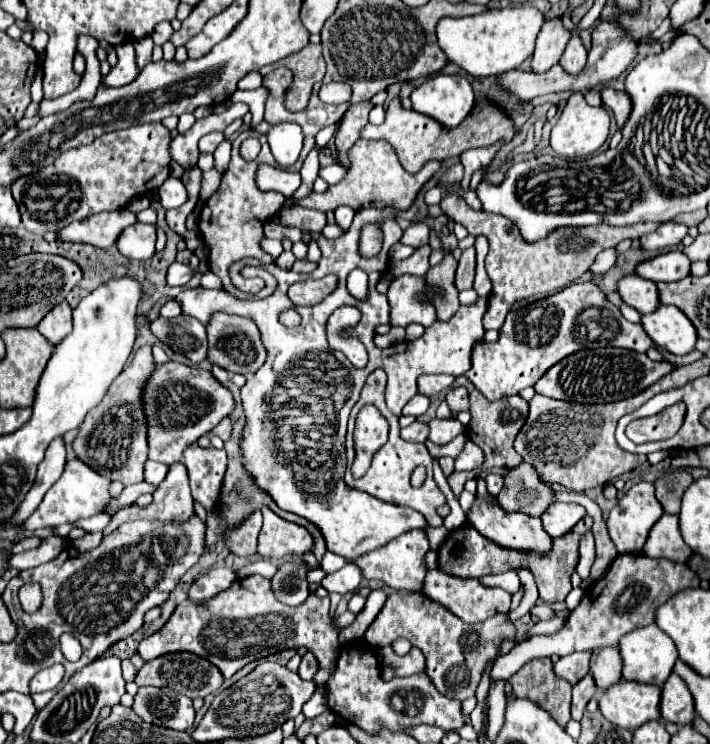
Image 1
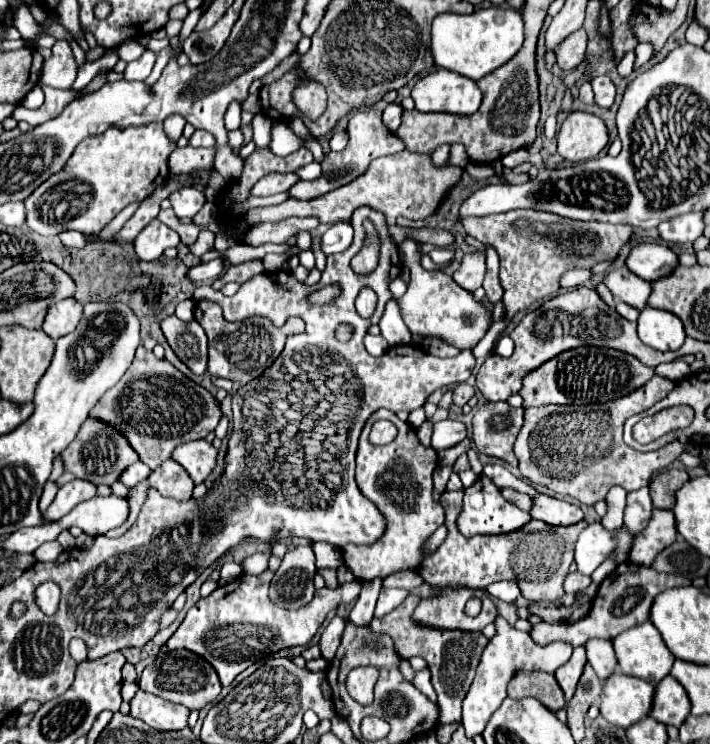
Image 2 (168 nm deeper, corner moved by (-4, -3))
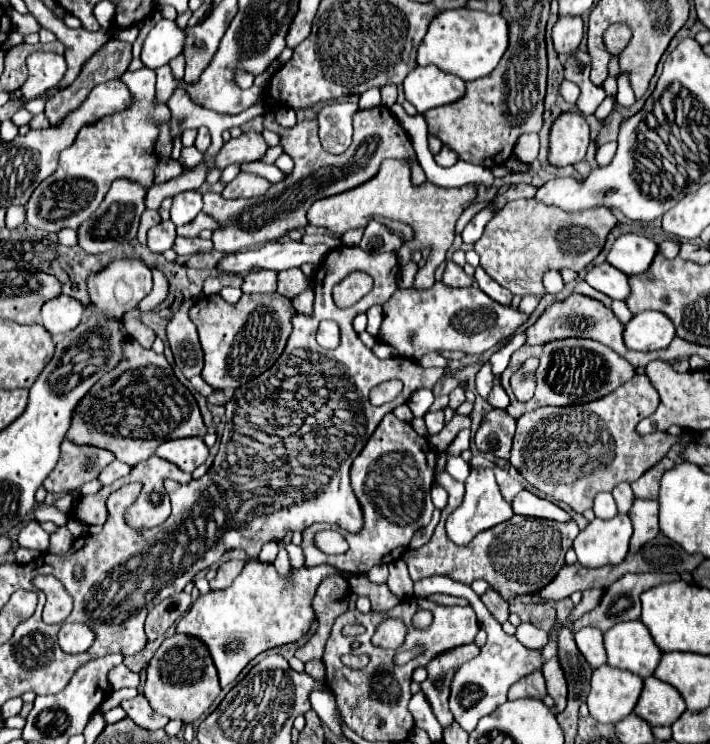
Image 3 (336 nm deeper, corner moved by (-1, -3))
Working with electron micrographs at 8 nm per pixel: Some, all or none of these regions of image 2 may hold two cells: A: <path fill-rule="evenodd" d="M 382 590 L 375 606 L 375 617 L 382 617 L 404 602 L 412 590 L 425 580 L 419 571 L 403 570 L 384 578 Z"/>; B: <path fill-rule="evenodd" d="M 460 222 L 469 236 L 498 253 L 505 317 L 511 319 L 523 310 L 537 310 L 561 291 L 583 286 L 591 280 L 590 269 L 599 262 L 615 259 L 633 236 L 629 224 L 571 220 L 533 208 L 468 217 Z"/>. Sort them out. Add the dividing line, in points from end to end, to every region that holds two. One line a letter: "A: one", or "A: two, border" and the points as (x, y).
A: two, border (382, 588), (392, 586), (403, 587), (410, 592)
B: two, border (589, 269), (568, 269), (559, 278), (558, 287), (560, 291)

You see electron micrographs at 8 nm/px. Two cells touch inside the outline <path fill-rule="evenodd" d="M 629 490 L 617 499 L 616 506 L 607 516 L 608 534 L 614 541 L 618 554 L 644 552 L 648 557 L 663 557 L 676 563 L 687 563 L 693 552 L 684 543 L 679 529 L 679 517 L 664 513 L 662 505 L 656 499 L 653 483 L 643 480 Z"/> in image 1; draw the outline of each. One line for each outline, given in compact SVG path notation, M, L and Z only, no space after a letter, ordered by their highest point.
M643 480L643 482L637 483L629 490L626 495L617 499L616 506L611 509L609 516L607 516L608 534L614 541L618 554L642 552L652 526L664 515L662 505L656 499L653 483Z
M664 513L652 526L642 552L648 557L663 557L676 563L687 563L693 552L684 543L678 515Z

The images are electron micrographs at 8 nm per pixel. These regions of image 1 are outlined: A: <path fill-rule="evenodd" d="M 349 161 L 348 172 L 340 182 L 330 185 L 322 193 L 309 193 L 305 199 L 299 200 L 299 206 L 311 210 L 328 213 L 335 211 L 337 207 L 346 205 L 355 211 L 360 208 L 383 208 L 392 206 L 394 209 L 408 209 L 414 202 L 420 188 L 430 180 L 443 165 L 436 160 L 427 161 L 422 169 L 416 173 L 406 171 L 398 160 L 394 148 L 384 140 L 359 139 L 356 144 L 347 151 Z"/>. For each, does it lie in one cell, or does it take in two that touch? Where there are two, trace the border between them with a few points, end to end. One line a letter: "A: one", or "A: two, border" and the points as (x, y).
A: one

